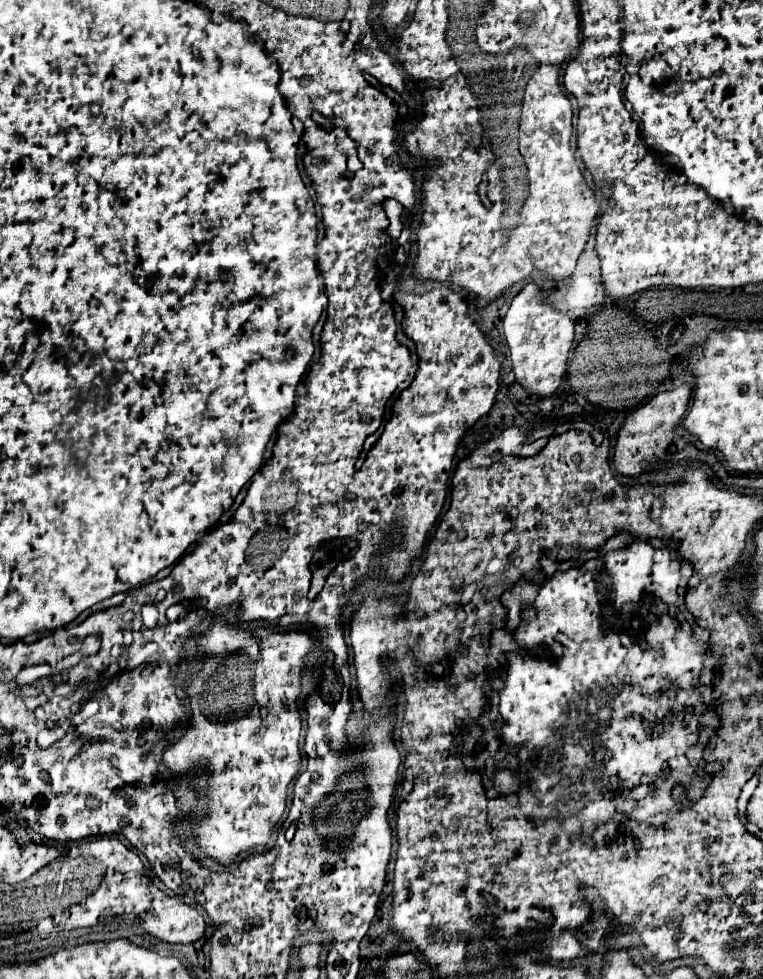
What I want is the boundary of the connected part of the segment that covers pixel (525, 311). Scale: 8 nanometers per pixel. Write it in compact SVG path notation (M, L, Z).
M528 284L510 304L504 318L504 334L510 346L516 382L530 394L550 398L567 373L569 353L574 342L574 322L548 306L536 284Z

